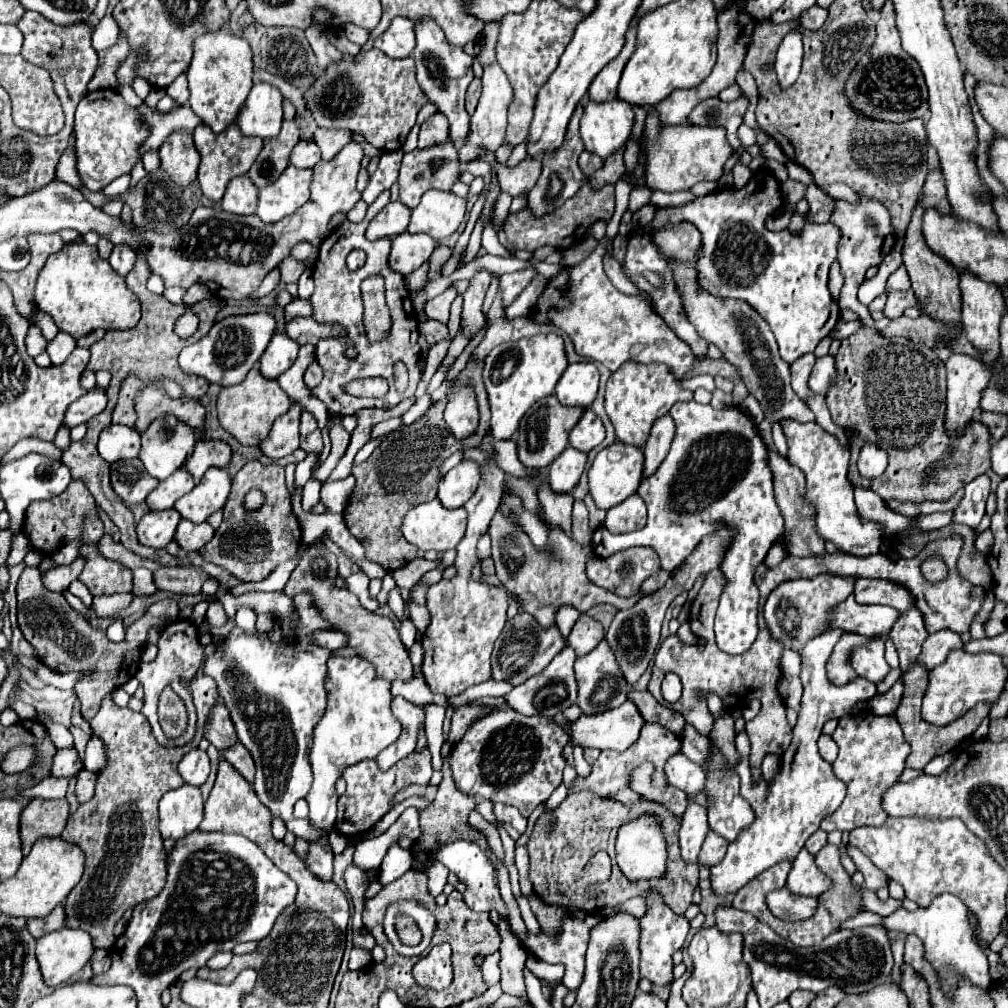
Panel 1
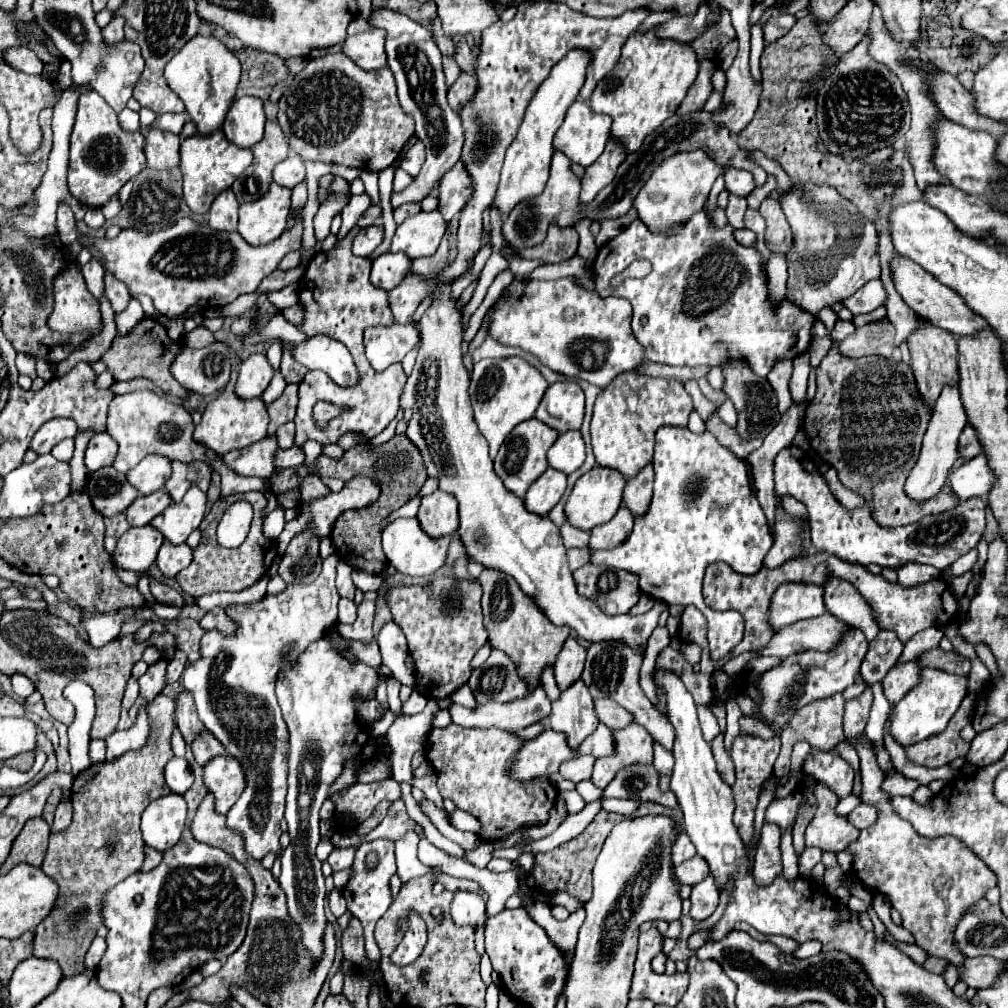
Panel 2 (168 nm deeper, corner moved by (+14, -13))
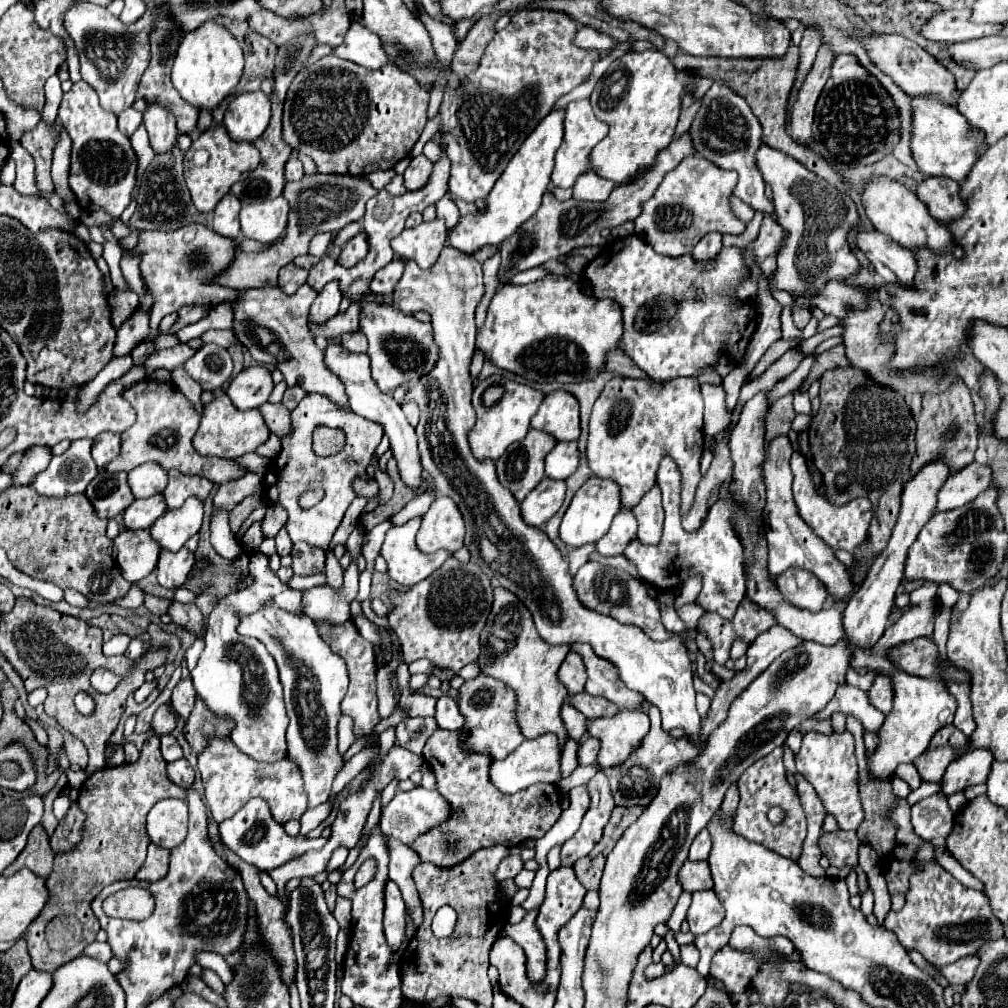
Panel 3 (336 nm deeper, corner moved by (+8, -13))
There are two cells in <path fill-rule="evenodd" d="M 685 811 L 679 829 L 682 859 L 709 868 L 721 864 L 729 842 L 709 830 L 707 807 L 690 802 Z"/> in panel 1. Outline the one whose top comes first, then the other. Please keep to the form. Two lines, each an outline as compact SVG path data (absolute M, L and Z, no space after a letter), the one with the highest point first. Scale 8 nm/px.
M690 802L683 813L681 827L679 829L679 845L681 857L689 863L698 861L700 848L708 836L707 807Z
M710 831L700 848L697 863L699 866L709 868L721 864L723 857L726 856L728 846L728 840L723 840L719 835Z

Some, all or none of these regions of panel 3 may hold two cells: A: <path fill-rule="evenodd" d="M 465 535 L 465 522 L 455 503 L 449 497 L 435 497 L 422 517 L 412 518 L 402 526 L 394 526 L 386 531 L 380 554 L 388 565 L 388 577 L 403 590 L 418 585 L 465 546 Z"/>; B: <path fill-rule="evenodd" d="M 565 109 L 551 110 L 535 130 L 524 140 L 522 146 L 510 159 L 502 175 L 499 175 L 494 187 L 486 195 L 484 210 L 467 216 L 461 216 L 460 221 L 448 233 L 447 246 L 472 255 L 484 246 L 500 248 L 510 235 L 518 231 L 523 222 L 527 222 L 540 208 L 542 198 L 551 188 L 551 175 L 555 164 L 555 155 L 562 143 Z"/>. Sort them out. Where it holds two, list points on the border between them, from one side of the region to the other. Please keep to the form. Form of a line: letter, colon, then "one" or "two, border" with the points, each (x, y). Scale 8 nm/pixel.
A: two, border (421, 517), (421, 523), (415, 536), (415, 545), (424, 553), (446, 549), (452, 554)
B: one

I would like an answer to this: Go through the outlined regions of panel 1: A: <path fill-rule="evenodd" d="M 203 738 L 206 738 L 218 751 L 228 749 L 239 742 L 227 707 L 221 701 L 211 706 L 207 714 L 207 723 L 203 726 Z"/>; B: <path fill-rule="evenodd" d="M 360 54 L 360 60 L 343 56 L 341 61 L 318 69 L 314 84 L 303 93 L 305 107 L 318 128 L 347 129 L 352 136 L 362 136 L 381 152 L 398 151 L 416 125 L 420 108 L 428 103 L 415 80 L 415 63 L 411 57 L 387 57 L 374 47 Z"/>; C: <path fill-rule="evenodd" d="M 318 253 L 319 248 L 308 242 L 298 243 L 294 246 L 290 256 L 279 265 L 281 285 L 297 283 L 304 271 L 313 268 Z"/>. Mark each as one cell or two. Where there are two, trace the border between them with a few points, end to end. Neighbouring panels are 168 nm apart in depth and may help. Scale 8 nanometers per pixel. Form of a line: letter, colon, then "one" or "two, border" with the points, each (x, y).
A: one
B: one
C: two, border (290, 256), (299, 260), (308, 260), (312, 263)

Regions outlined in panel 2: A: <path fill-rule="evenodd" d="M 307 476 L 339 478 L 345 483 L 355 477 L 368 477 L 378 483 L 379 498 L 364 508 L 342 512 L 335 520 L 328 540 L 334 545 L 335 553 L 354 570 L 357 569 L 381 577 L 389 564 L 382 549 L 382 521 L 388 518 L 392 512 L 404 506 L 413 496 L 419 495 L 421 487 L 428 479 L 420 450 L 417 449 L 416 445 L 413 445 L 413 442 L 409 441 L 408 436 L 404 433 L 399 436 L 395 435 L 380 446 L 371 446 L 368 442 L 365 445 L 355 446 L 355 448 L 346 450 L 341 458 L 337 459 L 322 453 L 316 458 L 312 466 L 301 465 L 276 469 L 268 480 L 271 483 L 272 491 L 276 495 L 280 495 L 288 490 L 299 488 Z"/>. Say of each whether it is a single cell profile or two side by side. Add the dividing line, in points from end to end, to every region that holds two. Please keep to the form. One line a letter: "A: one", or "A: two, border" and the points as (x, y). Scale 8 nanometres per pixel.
A: one

